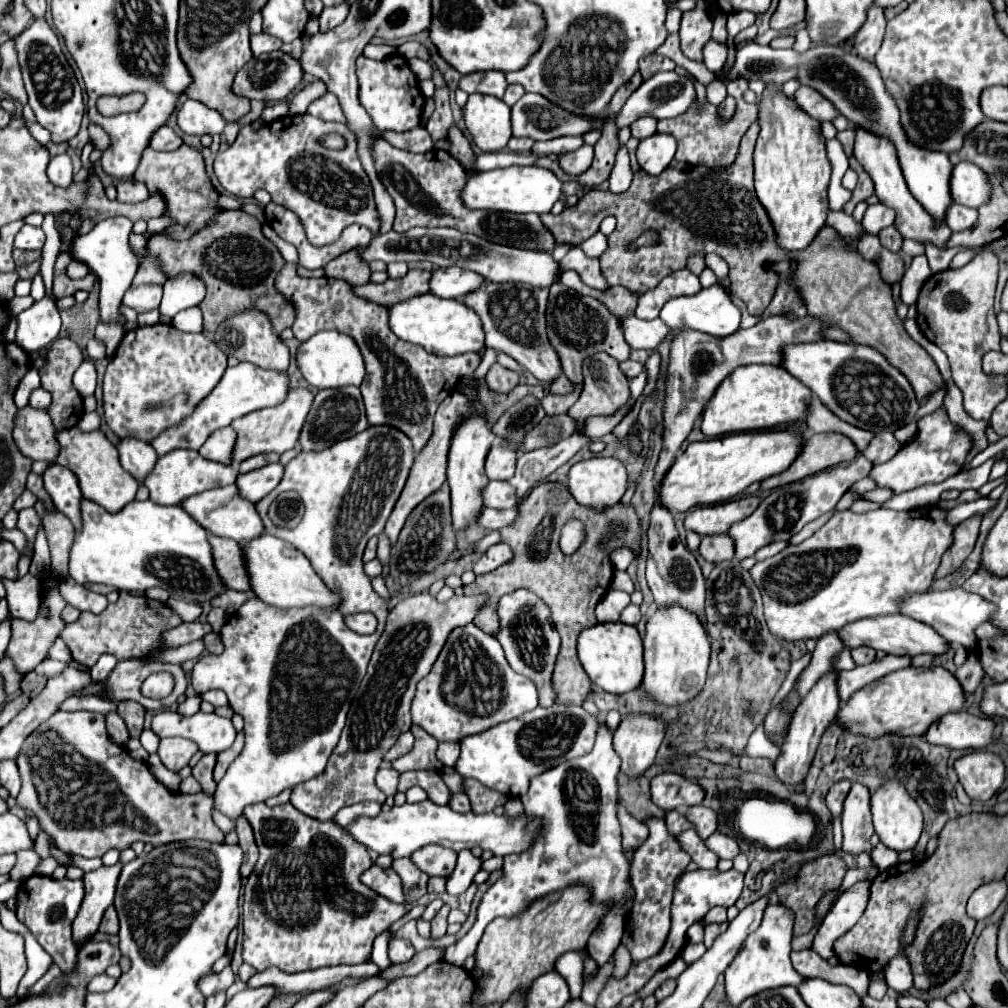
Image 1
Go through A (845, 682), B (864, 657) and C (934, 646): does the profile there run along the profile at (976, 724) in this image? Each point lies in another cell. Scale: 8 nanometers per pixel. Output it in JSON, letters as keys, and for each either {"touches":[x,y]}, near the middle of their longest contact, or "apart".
{"A":"apart","B":"apart","C":"apart"}

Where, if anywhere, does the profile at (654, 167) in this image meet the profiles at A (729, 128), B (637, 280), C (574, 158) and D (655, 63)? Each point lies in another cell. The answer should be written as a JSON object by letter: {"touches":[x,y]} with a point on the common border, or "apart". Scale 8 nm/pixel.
{"A":{"touches":[675,141]},"B":{"touches":[655,175]},"C":"apart","D":"apart"}

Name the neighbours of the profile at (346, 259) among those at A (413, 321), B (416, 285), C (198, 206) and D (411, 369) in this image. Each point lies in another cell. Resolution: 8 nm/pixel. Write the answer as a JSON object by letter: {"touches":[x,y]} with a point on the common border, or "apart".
{"A":"apart","B":{"touches":[363,284]},"C":"apart","D":{"touches":[341,278]}}

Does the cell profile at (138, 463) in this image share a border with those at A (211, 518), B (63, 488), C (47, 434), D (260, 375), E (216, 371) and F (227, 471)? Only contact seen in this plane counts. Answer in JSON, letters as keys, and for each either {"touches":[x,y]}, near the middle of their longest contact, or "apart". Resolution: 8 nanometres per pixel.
{"A":"apart","B":"apart","C":"apart","D":{"touches":[154,449]},"E":{"touches":[136,438]},"F":{"touches":[151,471]}}

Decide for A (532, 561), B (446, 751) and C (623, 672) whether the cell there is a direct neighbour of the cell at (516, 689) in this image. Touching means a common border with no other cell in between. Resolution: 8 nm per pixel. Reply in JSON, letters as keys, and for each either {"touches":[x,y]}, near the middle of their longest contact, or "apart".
{"A":{"touches":[483,630]},"B":{"touches":[449,741]},"C":"apart"}

